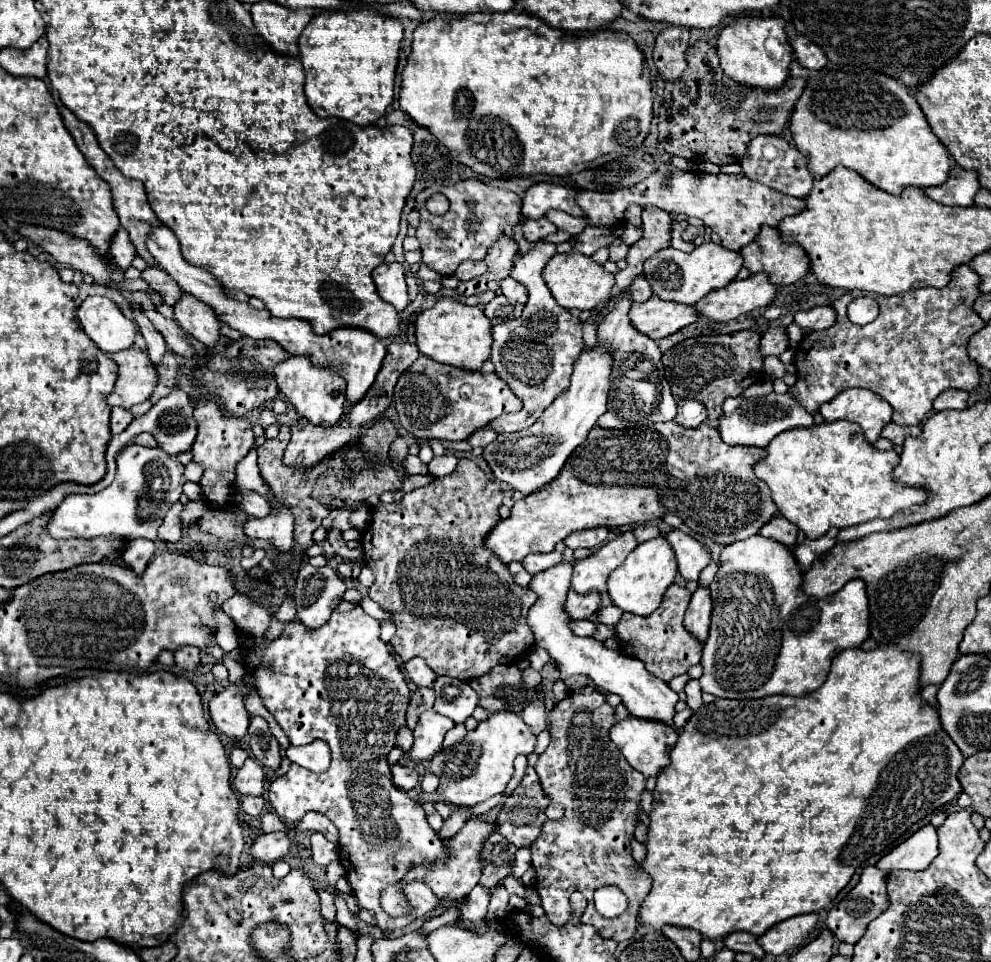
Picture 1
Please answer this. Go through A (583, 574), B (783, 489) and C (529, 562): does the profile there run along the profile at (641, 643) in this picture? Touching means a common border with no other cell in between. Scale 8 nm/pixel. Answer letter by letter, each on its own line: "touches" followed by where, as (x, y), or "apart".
A: apart
B: apart
C: apart

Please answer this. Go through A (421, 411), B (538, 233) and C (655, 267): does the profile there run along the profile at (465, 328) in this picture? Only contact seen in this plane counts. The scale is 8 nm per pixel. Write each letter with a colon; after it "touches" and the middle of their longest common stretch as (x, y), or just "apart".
A: touches (447, 365)
B: apart
C: apart

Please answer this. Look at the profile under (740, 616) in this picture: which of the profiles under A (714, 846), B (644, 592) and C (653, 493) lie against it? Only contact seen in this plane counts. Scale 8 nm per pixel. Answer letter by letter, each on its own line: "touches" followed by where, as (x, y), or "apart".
A: touches (791, 695)
B: apart
C: touches (740, 539)

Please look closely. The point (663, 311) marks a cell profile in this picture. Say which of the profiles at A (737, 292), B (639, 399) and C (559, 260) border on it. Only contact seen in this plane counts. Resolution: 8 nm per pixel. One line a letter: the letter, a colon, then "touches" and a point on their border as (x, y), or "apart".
A: touches (695, 312)
B: touches (636, 329)
C: apart

